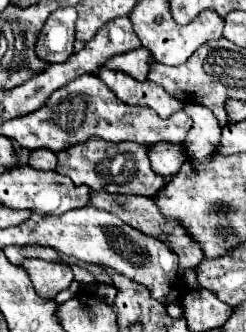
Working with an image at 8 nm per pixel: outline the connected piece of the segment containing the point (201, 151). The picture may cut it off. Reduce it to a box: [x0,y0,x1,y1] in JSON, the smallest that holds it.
[184,104,220,158]

